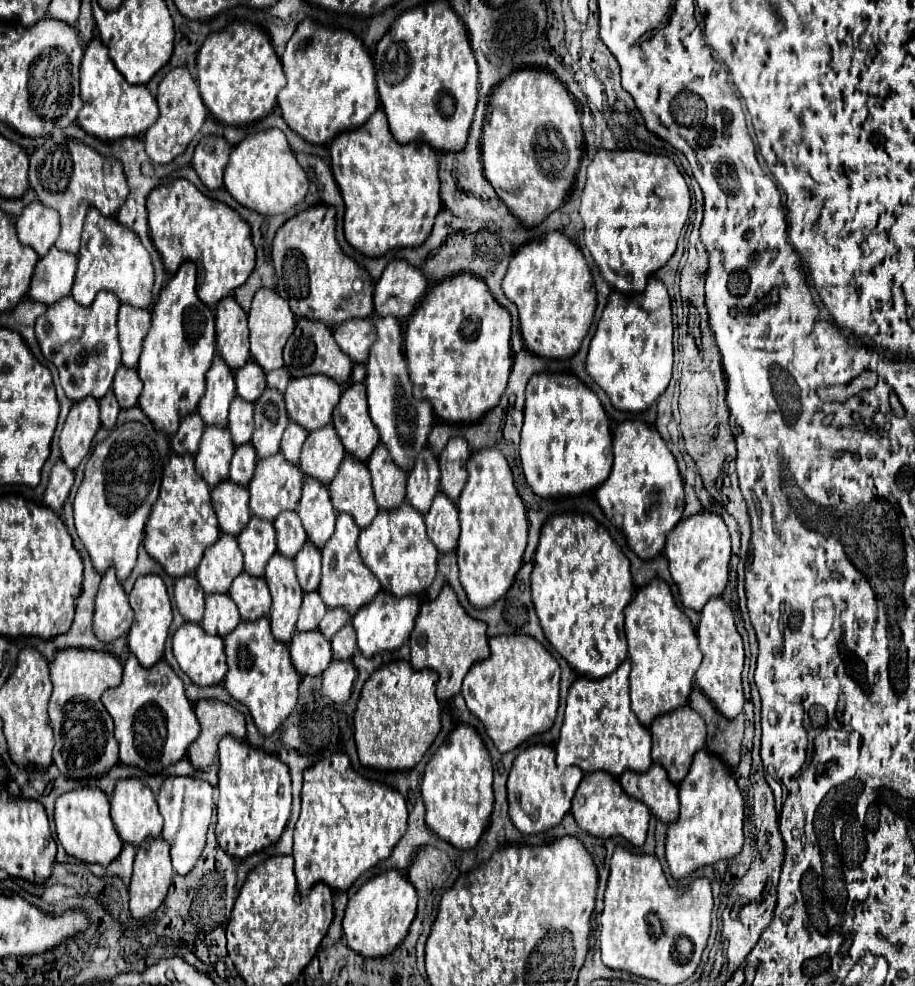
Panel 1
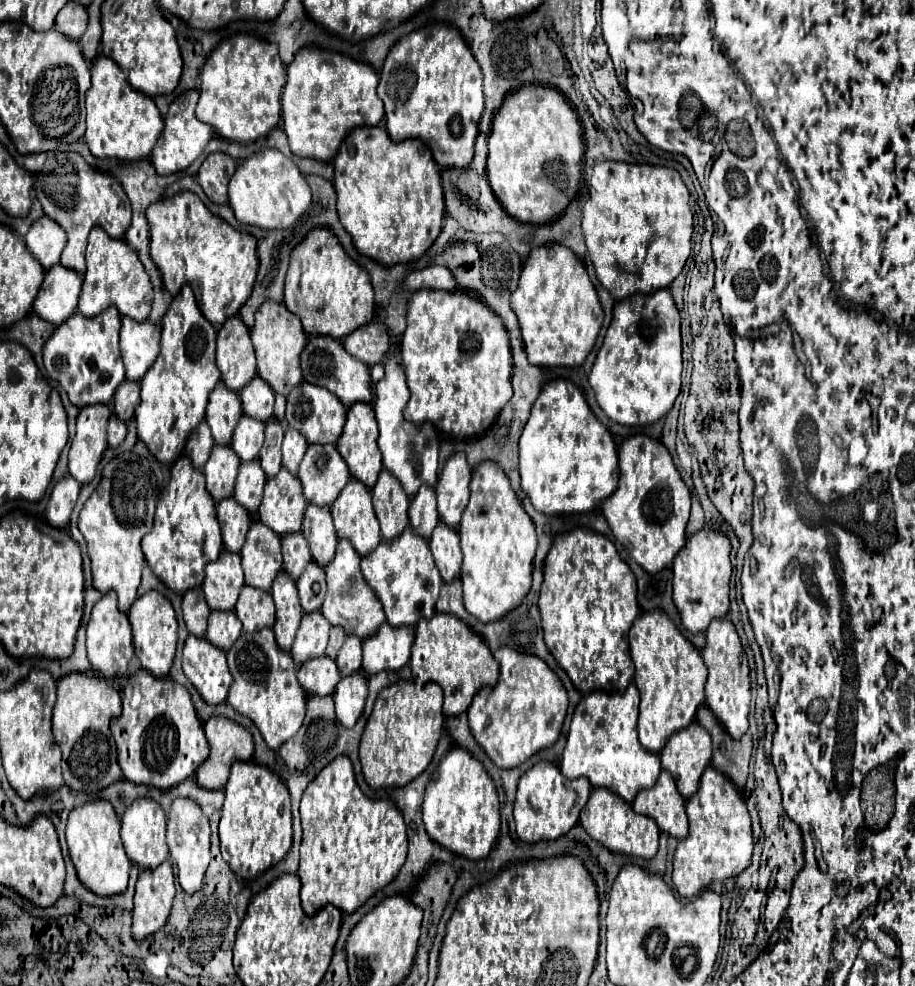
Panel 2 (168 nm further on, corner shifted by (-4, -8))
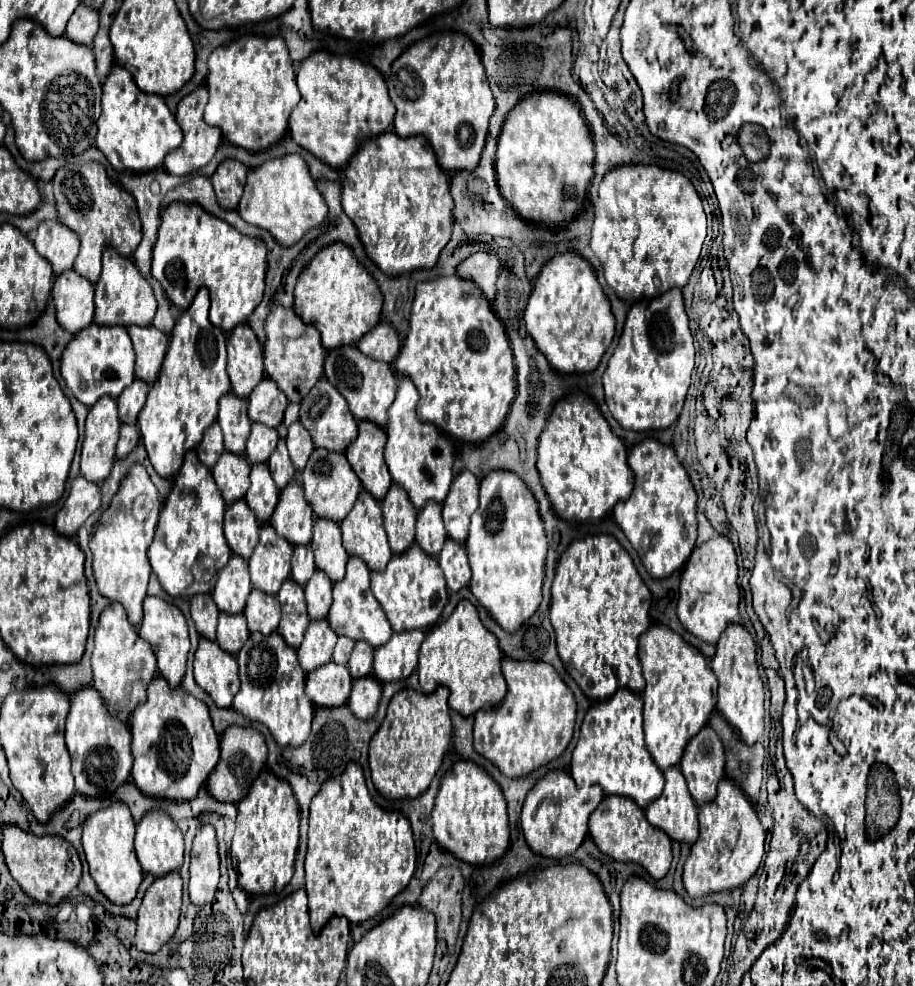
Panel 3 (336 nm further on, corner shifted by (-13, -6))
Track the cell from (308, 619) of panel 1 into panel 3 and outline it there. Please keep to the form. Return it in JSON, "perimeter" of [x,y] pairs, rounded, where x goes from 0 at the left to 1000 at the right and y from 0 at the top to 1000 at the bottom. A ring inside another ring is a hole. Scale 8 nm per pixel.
{"perimeter":[[[358,628],[339,630],[339,634],[332,642],[332,650],[326,656],[328,676],[334,683],[339,683],[341,678],[363,670],[363,658],[367,654],[367,648],[369,648],[369,644],[361,638]]]}

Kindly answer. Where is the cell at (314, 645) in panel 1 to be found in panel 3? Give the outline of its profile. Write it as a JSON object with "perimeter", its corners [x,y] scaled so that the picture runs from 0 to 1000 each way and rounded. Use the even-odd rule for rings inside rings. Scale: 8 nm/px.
{"perimeter":[[[361,670],[334,685],[334,705],[345,717],[367,719],[372,715],[378,715],[380,707],[383,707],[383,699],[385,699],[385,687],[383,687],[380,678],[376,674],[367,674],[365,670]]]}

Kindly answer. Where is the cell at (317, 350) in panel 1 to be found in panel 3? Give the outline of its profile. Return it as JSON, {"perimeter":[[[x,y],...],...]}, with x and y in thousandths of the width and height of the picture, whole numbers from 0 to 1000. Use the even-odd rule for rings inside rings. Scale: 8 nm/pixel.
{"perimeter":[[[376,350],[358,356],[354,378],[356,378],[356,384],[363,386],[363,390],[376,401],[376,405],[380,407],[383,419],[389,423],[389,427],[407,427],[413,433],[422,433],[424,413],[433,403],[433,390],[435,390],[431,374],[424,368],[396,360],[387,350]]]}

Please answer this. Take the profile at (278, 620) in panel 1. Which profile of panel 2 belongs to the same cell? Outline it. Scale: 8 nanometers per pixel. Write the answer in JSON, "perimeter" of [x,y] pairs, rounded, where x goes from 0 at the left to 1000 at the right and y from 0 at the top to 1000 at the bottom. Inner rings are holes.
{"perimeter":[[[305,579],[305,583],[298,589],[296,603],[301,610],[301,618],[303,618],[303,626],[301,626],[301,634],[298,634],[303,654],[309,660],[316,660],[320,654],[327,630],[331,626],[331,618],[325,608],[322,589],[311,579]]]}

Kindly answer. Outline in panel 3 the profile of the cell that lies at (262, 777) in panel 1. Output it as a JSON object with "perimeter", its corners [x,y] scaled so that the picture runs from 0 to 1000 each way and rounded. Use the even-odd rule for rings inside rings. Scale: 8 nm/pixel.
{"perimeter":[[[286,782],[273,804],[260,814],[258,843],[254,849],[254,875],[260,883],[260,898],[273,908],[293,908],[308,904],[321,887],[321,869],[326,861],[326,812],[315,792],[295,782]]]}

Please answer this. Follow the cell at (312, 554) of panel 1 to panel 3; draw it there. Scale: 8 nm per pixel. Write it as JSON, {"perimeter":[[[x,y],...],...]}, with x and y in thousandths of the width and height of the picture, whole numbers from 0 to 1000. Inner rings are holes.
{"perimeter":[[[345,579],[341,587],[332,595],[334,612],[337,612],[337,624],[345,630],[350,626],[356,626],[363,614],[363,589],[356,581]]]}

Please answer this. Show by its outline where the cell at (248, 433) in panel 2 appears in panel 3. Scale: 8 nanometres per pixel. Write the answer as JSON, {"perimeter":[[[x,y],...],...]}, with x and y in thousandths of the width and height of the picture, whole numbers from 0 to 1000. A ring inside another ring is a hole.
{"perimeter":[[[275,429],[275,439],[271,443],[269,451],[269,463],[271,468],[278,470],[291,470],[297,457],[304,451],[304,437],[297,433],[291,433],[286,429]]]}

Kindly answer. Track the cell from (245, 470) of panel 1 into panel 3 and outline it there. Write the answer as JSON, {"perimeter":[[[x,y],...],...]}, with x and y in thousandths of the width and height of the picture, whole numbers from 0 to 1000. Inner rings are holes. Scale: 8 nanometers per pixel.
{"perimeter":[[[289,470],[275,472],[273,496],[267,506],[286,530],[291,530],[297,524],[302,510],[304,510],[304,496],[302,496],[302,492],[295,484],[295,478]]]}

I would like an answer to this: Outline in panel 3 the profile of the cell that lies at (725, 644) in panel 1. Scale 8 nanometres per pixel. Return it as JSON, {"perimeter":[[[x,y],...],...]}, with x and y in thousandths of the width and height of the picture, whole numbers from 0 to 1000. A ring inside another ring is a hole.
{"perimeter":[[[796,634],[783,652],[783,664],[776,670],[785,687],[785,721],[809,743],[815,756],[824,756],[835,743],[835,695],[826,672],[826,652],[811,634]]]}

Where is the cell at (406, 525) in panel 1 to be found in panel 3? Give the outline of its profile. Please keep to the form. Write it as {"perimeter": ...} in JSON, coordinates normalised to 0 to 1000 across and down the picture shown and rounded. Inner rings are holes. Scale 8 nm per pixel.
{"perimeter":[[[455,551],[444,561],[431,563],[420,579],[407,581],[407,601],[422,620],[422,626],[431,640],[472,638],[472,634],[479,632],[490,610],[490,597],[479,569],[470,563],[463,563]]]}

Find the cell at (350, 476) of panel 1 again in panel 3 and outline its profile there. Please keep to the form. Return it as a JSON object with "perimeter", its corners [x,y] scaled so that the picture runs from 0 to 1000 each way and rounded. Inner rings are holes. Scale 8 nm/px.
{"perimeter":[[[393,498],[385,520],[372,530],[372,537],[380,563],[393,565],[404,579],[422,577],[428,557],[417,534],[415,510],[402,498]]]}

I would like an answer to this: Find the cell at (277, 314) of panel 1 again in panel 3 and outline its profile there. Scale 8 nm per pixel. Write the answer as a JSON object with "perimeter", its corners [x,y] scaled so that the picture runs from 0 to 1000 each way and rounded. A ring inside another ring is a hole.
{"perimeter":[[[302,311],[291,324],[291,350],[289,350],[289,374],[295,384],[313,399],[319,409],[328,409],[345,386],[354,380],[354,358],[350,338],[341,330],[332,330],[323,322],[321,313]]]}

